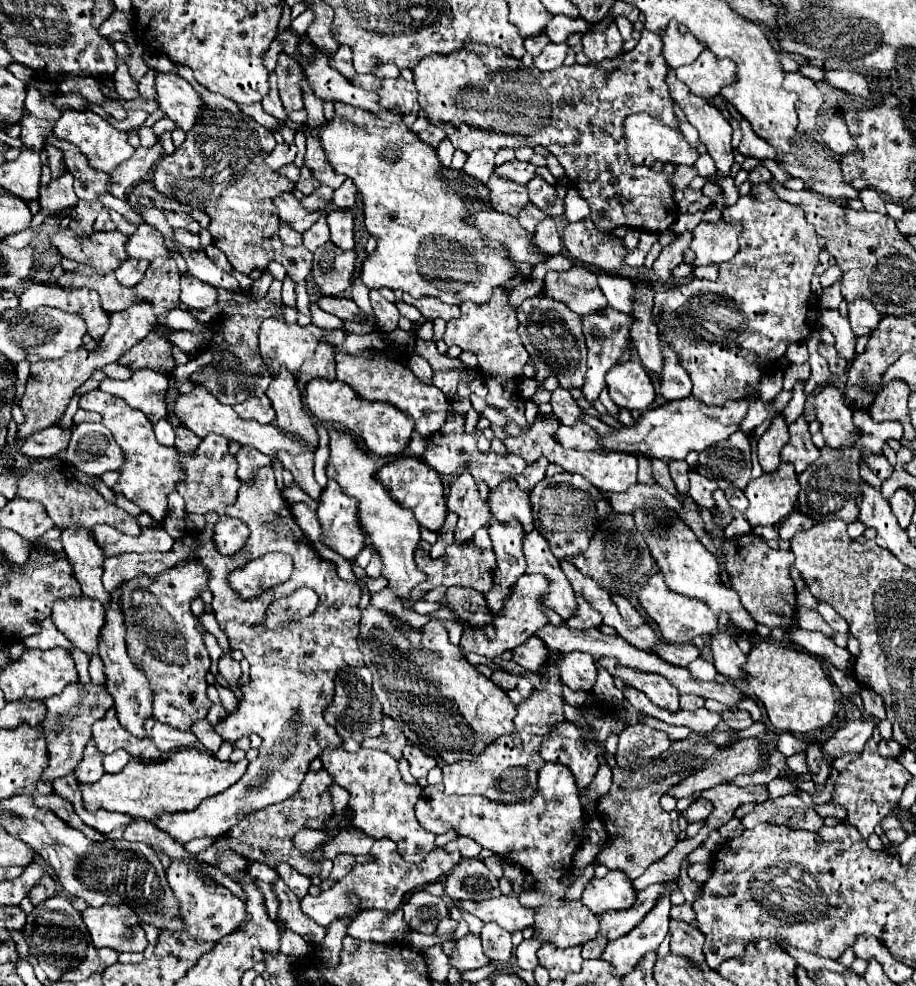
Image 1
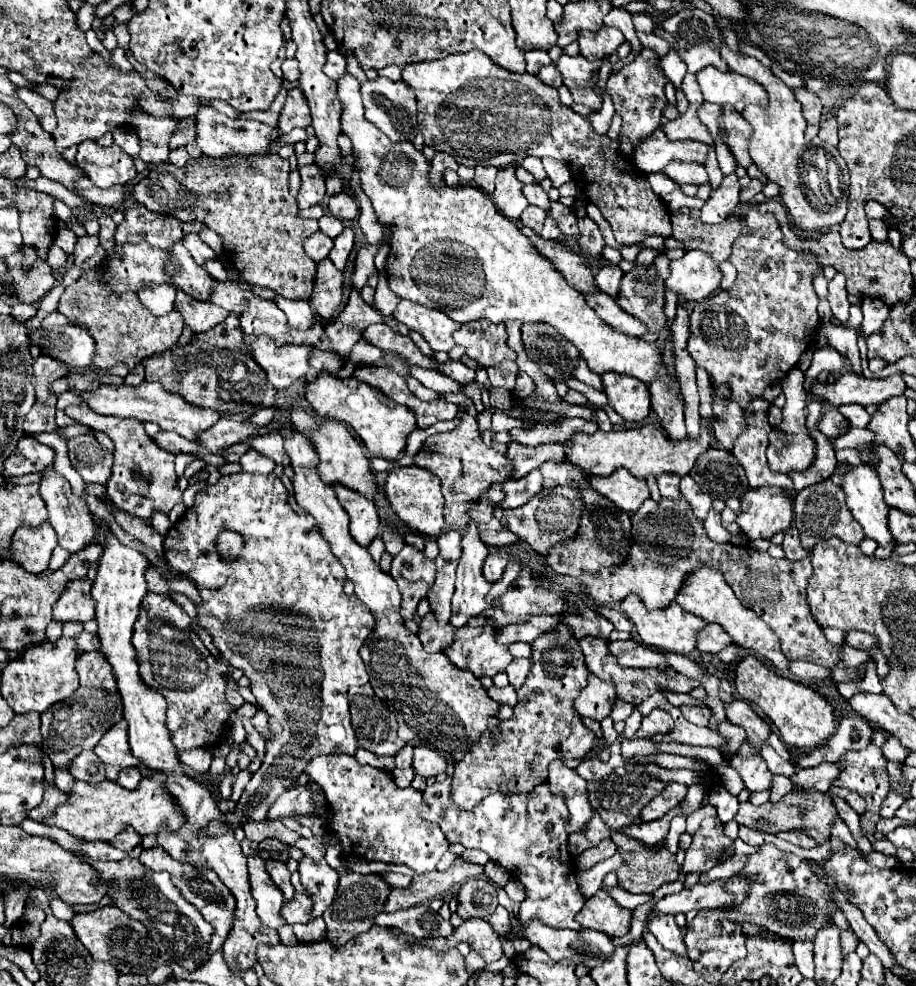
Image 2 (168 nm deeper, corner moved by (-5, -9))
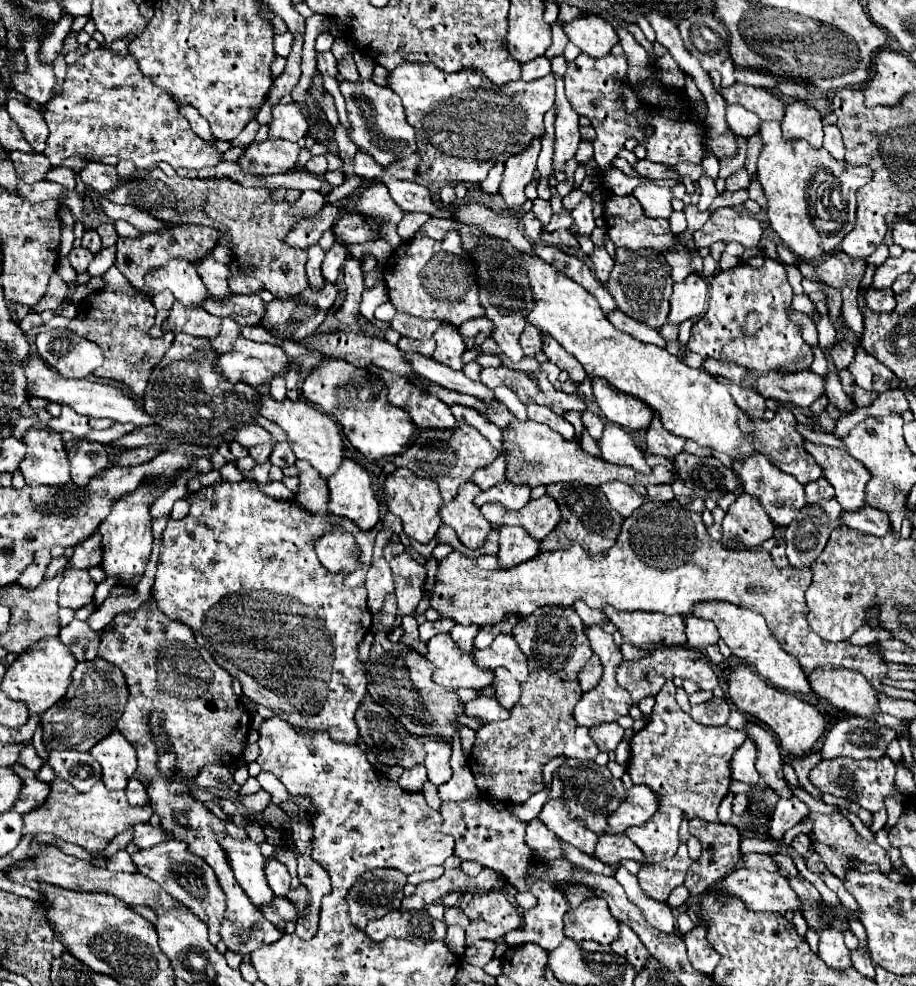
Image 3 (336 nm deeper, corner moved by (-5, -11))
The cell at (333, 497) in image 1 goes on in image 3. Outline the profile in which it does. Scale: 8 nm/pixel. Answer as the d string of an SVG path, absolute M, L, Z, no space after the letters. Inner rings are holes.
M348 458L326 482L330 490L328 508L332 514L352 520L362 532L368 532L378 524L378 500L372 490L370 474L362 466Z

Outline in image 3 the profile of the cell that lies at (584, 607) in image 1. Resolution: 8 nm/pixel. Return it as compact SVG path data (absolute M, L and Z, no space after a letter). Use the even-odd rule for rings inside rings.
M688 646L656 648L656 650L652 650L652 654L648 658L642 658L638 662L622 662L622 666L618 668L618 674L616 674L616 682L630 692L630 696L632 696L634 702L640 702L642 698L646 698L650 694L658 694L660 688L668 680L674 680L674 678L692 680L702 690L714 690L714 688L718 688L718 676L714 674L708 656L704 652L688 648Z

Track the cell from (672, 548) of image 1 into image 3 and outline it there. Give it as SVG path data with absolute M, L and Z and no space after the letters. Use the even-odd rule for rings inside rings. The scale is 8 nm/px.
M708 602L708 604L696 604L692 614L702 620L712 620L716 624L722 640L732 650L732 654L742 658L744 662L748 662L764 680L772 682L772 686L788 690L788 692L802 692L802 694L812 692L808 678L804 676L798 660L780 648L780 644L772 638L768 626L766 626L766 620L758 612L746 610L746 608L728 604L728 602Z

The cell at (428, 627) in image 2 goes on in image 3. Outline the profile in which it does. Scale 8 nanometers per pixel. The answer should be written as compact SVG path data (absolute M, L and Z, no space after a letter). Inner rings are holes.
M404 616L402 620L402 626L404 626L404 636L402 636L402 642L408 644L410 648L414 648L416 652L420 654L426 654L426 642L422 642L418 638L418 622L414 620L414 616Z

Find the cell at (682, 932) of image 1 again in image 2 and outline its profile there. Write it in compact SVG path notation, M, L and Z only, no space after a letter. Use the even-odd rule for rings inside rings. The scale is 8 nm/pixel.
M650 916L648 918L648 930L660 940L660 944L666 950L672 950L676 954L684 954L682 930L674 922L674 916Z

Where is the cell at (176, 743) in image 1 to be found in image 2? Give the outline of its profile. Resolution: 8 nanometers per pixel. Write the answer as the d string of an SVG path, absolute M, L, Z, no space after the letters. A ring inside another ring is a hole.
M186 750L186 752L180 752L180 762L190 766L198 776L202 776L210 768L212 752L210 750Z

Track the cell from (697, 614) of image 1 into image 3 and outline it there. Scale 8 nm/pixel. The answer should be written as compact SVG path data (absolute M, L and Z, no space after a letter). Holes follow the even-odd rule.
M604 608L604 612L620 628L622 638L638 648L686 644L684 616L664 616L656 612L624 612L616 608Z

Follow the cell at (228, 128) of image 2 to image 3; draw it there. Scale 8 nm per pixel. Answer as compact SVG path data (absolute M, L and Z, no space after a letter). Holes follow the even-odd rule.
M266 138L264 142L252 142L244 146L244 154L236 160L236 164L246 174L278 174L296 168L298 152L300 148L296 142Z

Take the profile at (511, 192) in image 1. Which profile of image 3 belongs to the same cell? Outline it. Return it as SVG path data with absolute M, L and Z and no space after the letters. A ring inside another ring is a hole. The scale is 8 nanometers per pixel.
M534 140L526 152L516 154L506 160L506 168L502 174L502 182L498 186L498 194L502 196L510 212L520 210L528 200L524 194L524 188L532 180L532 174L536 170L538 152L540 152L540 140Z

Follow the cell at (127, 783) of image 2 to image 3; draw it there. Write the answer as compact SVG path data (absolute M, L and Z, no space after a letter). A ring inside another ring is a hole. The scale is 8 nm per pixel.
M132 778L128 780L128 786L126 786L126 796L130 800L130 804L136 804L136 806L142 806L142 804L148 804L148 794L146 794L146 786Z

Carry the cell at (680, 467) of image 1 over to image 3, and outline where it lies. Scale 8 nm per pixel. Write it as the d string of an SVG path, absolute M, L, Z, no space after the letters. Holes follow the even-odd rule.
M656 484L656 486L646 486L648 490L648 500L654 502L668 502L672 500L672 486L670 484Z

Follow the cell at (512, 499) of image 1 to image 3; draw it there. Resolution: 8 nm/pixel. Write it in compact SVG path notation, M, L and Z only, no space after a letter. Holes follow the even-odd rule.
M468 482L464 484L464 488L460 488L452 504L442 504L440 508L442 522L452 526L460 542L468 548L480 548L492 530L492 524L482 516L480 508L476 508L474 504L478 492L480 486Z

